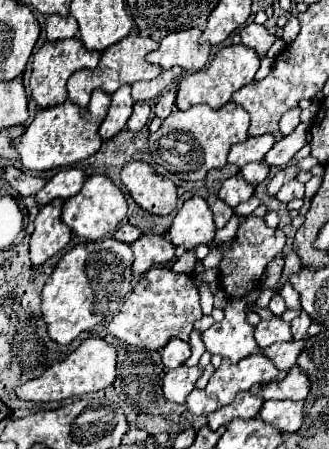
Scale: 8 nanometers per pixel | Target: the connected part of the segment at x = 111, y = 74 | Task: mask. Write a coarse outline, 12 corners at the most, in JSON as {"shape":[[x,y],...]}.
{"shape":[[128,35],[102,53],[96,69],[68,79],[68,97],[86,109],[90,93],[150,81],[162,67],[146,61],[158,43]]}

